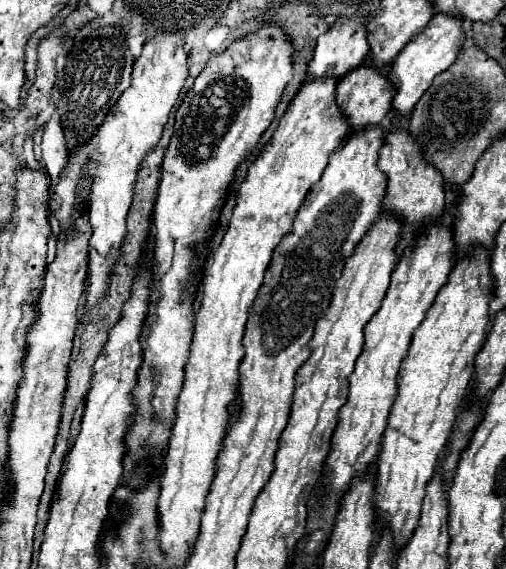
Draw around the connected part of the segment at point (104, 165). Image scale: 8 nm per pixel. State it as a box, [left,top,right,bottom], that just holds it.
[53,31,189,307]

